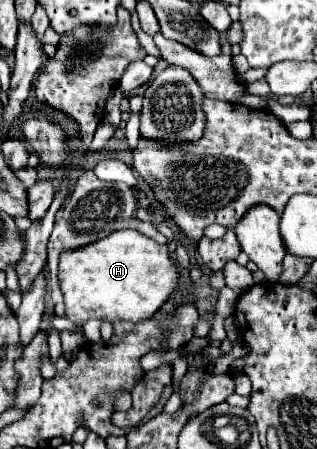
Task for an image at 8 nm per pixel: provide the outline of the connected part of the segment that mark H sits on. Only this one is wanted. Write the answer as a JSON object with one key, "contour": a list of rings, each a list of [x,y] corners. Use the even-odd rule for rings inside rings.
{"contour":[[[121,229],[105,241],[63,253],[59,285],[65,295],[65,315],[77,325],[89,319],[139,323],[151,319],[177,291],[179,267],[167,245],[159,245],[135,229]]]}

